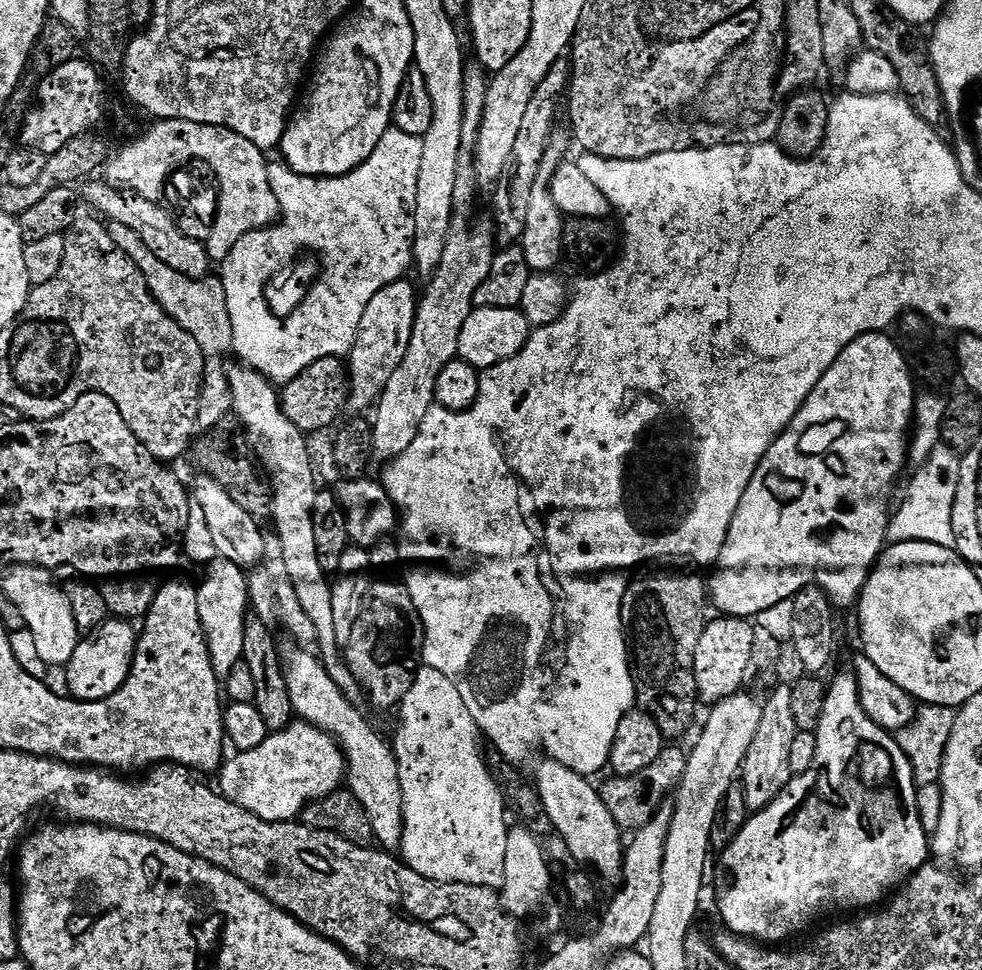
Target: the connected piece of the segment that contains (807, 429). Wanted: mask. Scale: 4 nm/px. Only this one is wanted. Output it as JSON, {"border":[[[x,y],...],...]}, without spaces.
{"border":[[[872,332],[862,334],[861,337],[856,337],[854,342],[850,342],[846,346],[846,350],[842,350],[838,354],[838,358],[832,361],[830,367],[825,368],[824,372],[820,377],[818,377],[816,385],[814,386],[814,390],[808,394],[808,397],[803,400],[800,405],[800,409],[798,410],[798,414],[792,417],[792,421],[788,423],[785,427],[785,430],[782,435],[776,438],[776,441],[772,443],[770,446],[770,450],[766,450],[766,454],[762,458],[762,462],[757,466],[754,470],[754,478],[750,478],[750,486],[746,486],[746,494],[742,494],[742,502],[738,502],[738,510],[734,514],[734,522],[730,524],[730,530],[728,531],[728,537],[726,538],[726,542],[722,546],[722,554],[720,555],[720,562],[718,567],[715,569],[716,572],[712,576],[710,576],[710,600],[716,603],[716,608],[718,611],[717,613],[723,614],[724,616],[738,616],[741,618],[755,618],[759,615],[762,611],[768,611],[772,606],[778,605],[778,603],[782,602],[783,600],[790,600],[793,596],[796,595],[797,592],[801,592],[806,587],[812,585],[819,585],[819,587],[823,588],[825,592],[828,594],[828,599],[832,601],[833,605],[837,609],[843,610],[843,608],[848,608],[857,603],[860,599],[860,592],[864,588],[864,581],[868,578],[868,573],[872,571],[877,559],[878,554],[883,552],[886,544],[883,539],[880,540],[856,540],[856,508],[872,508],[875,504],[884,504],[887,502],[888,499],[892,496],[892,491],[896,488],[896,479],[899,478],[900,475],[904,472],[904,464],[907,465],[909,463],[908,458],[908,449],[910,447],[910,429],[914,423],[914,413],[916,410],[916,398],[918,395],[918,388],[917,385],[914,383],[914,372],[913,369],[910,367],[910,360],[907,360],[906,357],[900,353],[900,348],[898,345],[895,344],[894,341],[888,337],[888,334],[884,332]]]}

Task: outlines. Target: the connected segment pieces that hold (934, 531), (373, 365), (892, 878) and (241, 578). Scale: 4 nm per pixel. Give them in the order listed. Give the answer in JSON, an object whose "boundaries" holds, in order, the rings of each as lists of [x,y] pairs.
{"boundaries":[[[[941,442],[930,454],[925,464],[915,469],[916,477],[908,488],[904,505],[888,524],[887,539],[893,544],[902,542],[930,542],[947,548],[956,547],[956,535],[952,525],[954,498],[958,494],[958,479],[961,477],[962,456],[955,448]]],[[[401,278],[382,286],[374,298],[362,310],[362,322],[358,322],[358,334],[351,352],[346,357],[346,367],[350,377],[347,411],[352,414],[364,414],[379,401],[386,382],[390,382],[394,370],[402,366],[406,350],[410,346],[410,334],[414,330],[416,309],[418,307],[418,288]]],[[[845,670],[841,676],[834,677],[832,684],[830,680],[827,690],[826,706],[822,710],[822,722],[818,722],[815,730],[816,753],[814,762],[810,762],[810,770],[793,775],[792,781],[784,787],[778,798],[774,798],[774,802],[770,802],[768,808],[751,813],[742,826],[742,830],[734,838],[734,842],[730,842],[730,846],[719,853],[720,873],[716,876],[716,904],[720,907],[721,918],[724,919],[723,927],[735,936],[763,942],[768,946],[779,945],[784,942],[780,940],[788,940],[795,932],[810,927],[819,916],[827,914],[828,908],[868,910],[879,905],[889,893],[899,889],[909,876],[913,876],[930,860],[930,834],[918,818],[918,798],[916,797],[918,785],[914,778],[914,770],[906,754],[902,754],[895,735],[884,728],[879,728],[870,718],[870,714],[866,714],[860,701],[860,691],[856,685],[855,675],[851,671]]],[[[215,557],[205,569],[206,578],[197,587],[198,614],[202,619],[204,637],[211,666],[217,679],[226,680],[235,663],[243,659],[245,646],[245,618],[249,609],[249,579],[245,569],[224,557]]]]}

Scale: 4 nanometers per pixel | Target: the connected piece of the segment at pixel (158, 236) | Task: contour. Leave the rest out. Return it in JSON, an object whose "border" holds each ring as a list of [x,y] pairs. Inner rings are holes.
{"border":[[[92,178],[83,185],[82,200],[88,204],[105,221],[130,226],[134,234],[138,234],[147,245],[155,250],[155,257],[165,262],[183,276],[191,280],[205,279],[209,275],[209,268],[212,267],[208,259],[208,249],[203,241],[187,238],[178,230],[175,217],[166,212],[156,200],[150,200],[134,192],[123,191],[120,188],[109,184],[104,178]]]}

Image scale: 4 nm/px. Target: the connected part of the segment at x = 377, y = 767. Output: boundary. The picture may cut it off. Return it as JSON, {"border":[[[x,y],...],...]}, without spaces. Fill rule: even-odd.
{"border":[[[292,646],[282,656],[285,673],[288,677],[292,711],[305,724],[313,724],[327,732],[344,752],[346,784],[354,798],[360,800],[366,810],[370,826],[373,828],[375,843],[384,850],[400,847],[404,815],[402,814],[402,786],[398,782],[398,762],[393,745],[388,744],[368,725],[361,709],[352,704],[334,684],[334,679],[324,668],[319,655]]]}

